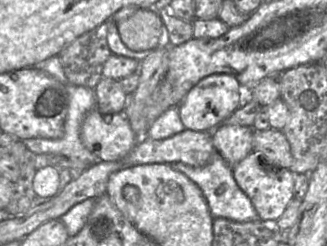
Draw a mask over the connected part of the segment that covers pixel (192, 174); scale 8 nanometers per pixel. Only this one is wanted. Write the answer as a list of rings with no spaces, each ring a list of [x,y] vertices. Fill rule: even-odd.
[[[217,151],[211,162],[204,167],[192,167],[183,163],[170,165],[187,176],[200,188],[213,219],[226,218],[235,222],[261,221],[250,199],[238,186],[233,176],[233,170]]]

